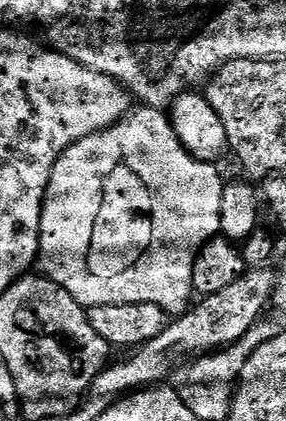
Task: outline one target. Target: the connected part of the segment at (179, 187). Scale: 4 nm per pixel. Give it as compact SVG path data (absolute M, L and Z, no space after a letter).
M137 107L123 120L118 121L101 133L93 133L85 137L77 145L72 145L55 163L49 190L45 196L43 215L41 216L41 252L39 265L42 265L44 276L56 285L64 287L80 305L138 305L139 303L155 303L163 307L170 315L180 315L190 308L189 296L194 296L193 264L197 253L205 242L218 236L221 231L221 200L225 185L217 174L218 166L208 161L196 161L181 145L177 132L173 130L173 122L160 109Z

